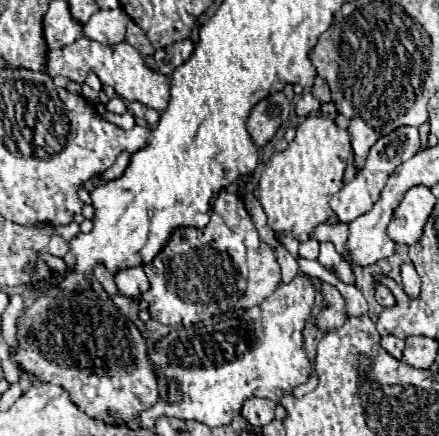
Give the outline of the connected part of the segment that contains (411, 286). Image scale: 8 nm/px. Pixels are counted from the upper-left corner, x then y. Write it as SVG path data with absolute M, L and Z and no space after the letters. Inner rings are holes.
M404 262L400 270L402 270L402 286L404 286L406 294L416 298L418 292L420 292L420 278L418 278L414 266L410 262Z

